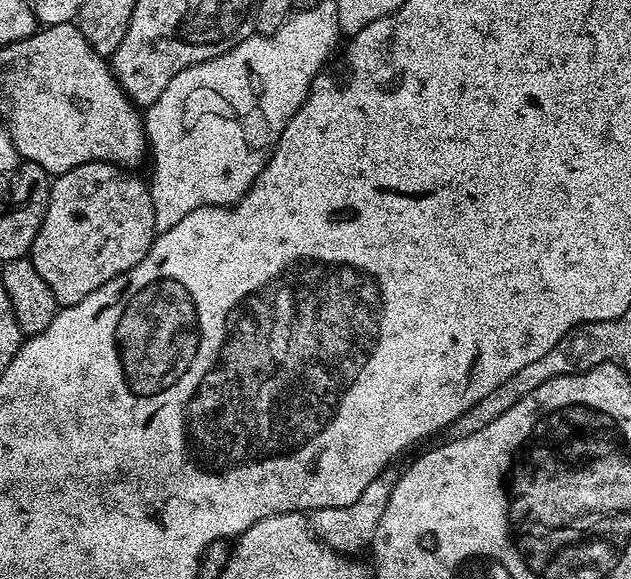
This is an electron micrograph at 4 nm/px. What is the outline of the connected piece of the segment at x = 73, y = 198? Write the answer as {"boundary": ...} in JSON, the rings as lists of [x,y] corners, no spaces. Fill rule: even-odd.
{"boundary":[[[91,160],[88,164],[78,166],[69,172],[63,172],[61,176],[57,176],[51,181],[52,189],[48,195],[46,218],[42,222],[42,226],[38,230],[38,234],[32,243],[30,259],[34,270],[38,270],[38,274],[42,274],[42,279],[46,282],[46,286],[50,286],[50,290],[54,290],[54,298],[56,299],[57,305],[71,306],[82,302],[82,298],[86,298],[86,294],[94,294],[94,290],[98,290],[98,286],[110,282],[110,278],[114,278],[134,266],[138,266],[138,262],[142,262],[142,258],[146,258],[152,241],[156,239],[158,233],[156,223],[154,222],[154,206],[152,205],[152,194],[149,185],[145,183],[145,181],[143,184],[143,182],[135,176],[136,174],[135,171],[118,164],[107,164],[104,160]]]}

